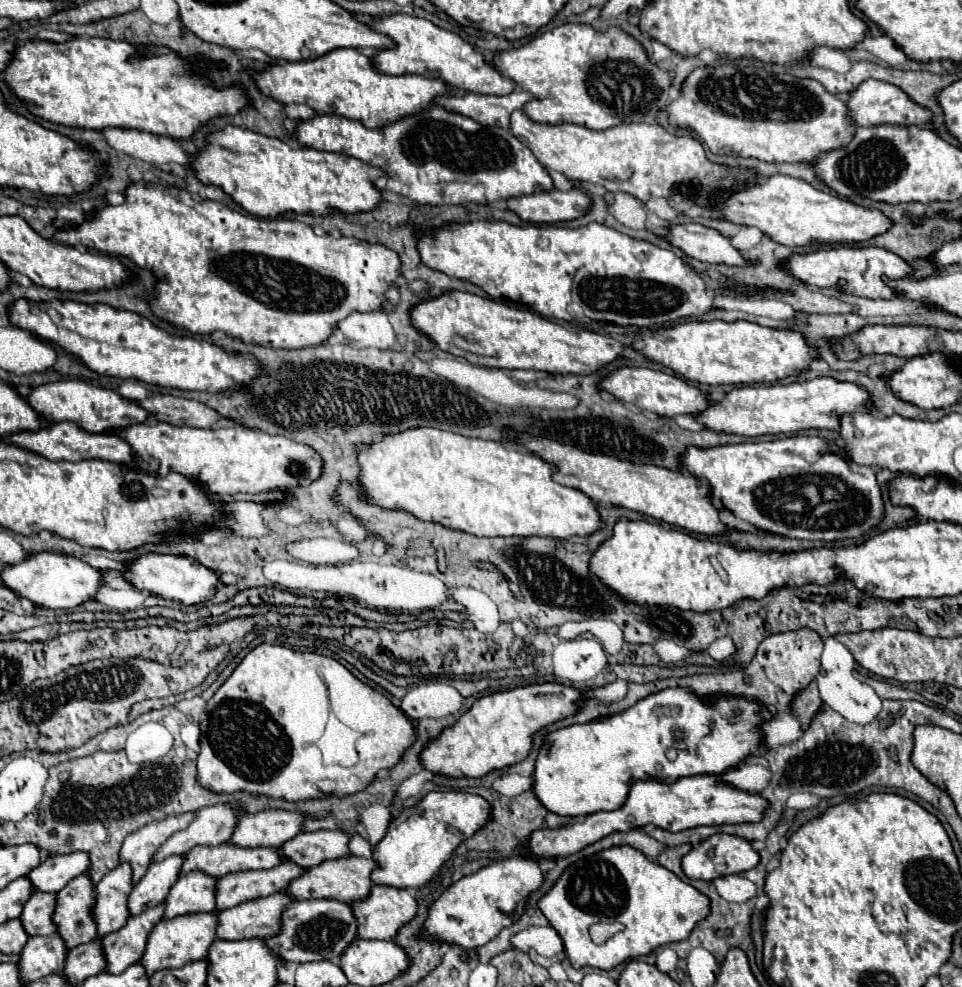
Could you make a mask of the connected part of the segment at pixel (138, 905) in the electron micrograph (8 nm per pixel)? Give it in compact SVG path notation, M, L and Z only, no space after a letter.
M169 856L161 862L153 862L147 874L137 882L129 896L129 912L131 916L141 914L147 908L157 906L167 898L171 886L179 880L179 872L185 856Z

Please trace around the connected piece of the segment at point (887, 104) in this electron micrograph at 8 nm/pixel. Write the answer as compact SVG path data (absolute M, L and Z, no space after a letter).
M865 80L857 90L849 94L849 116L857 122L857 126L881 126L881 124L897 124L897 126L927 126L933 120L933 112L915 104L899 86L887 84L881 80Z

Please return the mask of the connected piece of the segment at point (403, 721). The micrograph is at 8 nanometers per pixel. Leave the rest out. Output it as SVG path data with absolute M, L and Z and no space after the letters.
M261 644L243 658L243 662L231 674L231 678L209 700L205 716L207 716L205 718L207 726L201 736L201 754L197 758L199 782L207 790L221 792L221 794L233 794L237 790L245 790L255 796L265 794L271 798L287 798L287 800L309 800L309 798L319 798L319 796L327 796L327 794L337 794L337 796L355 794L359 790L365 790L373 782L373 778L377 776L379 770L393 768L401 760L403 752L417 740L415 722L411 718L407 718L401 712L401 708L393 706L385 694L379 694L371 686L357 680L343 664L339 664L333 658L319 656L315 652L295 652L291 648L273 646L273 644Z

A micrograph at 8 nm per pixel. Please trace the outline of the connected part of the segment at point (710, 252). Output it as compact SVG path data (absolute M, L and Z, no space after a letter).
M701 224L671 226L665 238L695 260L703 260L709 264L727 264L727 266L747 264L741 252L733 248L729 238Z

